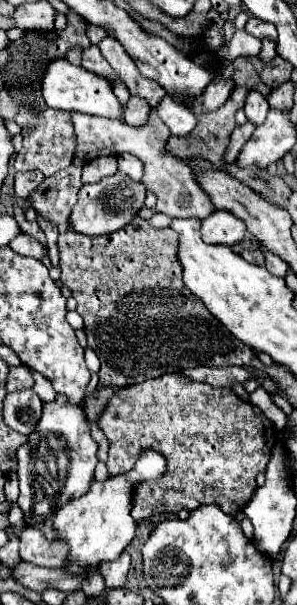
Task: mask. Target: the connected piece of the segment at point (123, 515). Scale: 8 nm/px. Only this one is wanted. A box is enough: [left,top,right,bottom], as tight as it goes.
[53,449,167,573]

